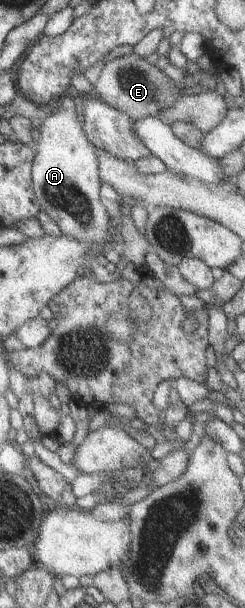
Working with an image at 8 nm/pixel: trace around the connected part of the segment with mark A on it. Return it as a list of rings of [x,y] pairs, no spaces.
[[[64,95],[60,99],[50,103],[54,107],[51,116],[41,120],[38,127],[38,140],[34,142],[33,159],[31,164],[31,187],[38,201],[40,211],[44,211],[56,223],[62,235],[66,235],[73,241],[82,241],[86,245],[100,245],[113,239],[107,233],[109,226],[109,214],[102,206],[99,199],[101,182],[97,173],[97,160],[93,146],[86,140],[80,121],[74,110],[74,100],[70,95]]]

